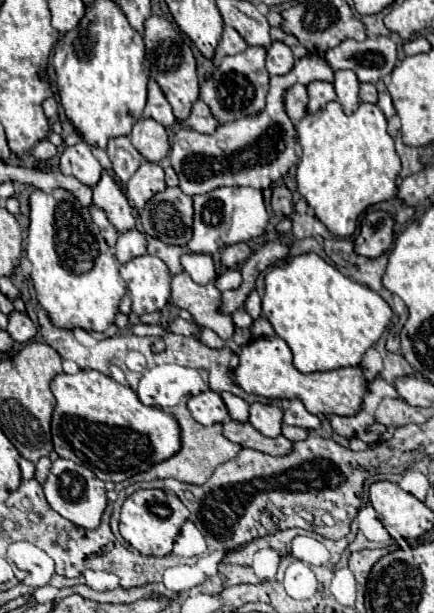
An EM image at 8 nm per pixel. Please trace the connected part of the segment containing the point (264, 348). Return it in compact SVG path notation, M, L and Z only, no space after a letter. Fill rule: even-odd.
M264 337L264 339L252 339L242 351L240 351L240 365L234 371L236 383L248 391L256 393L268 399L300 399L304 407L312 413L324 413L324 415L356 415L362 409L364 395L368 393L370 381L364 379L364 369L360 365L356 367L344 367L334 369L326 373L300 373L292 363L292 351L280 337Z

